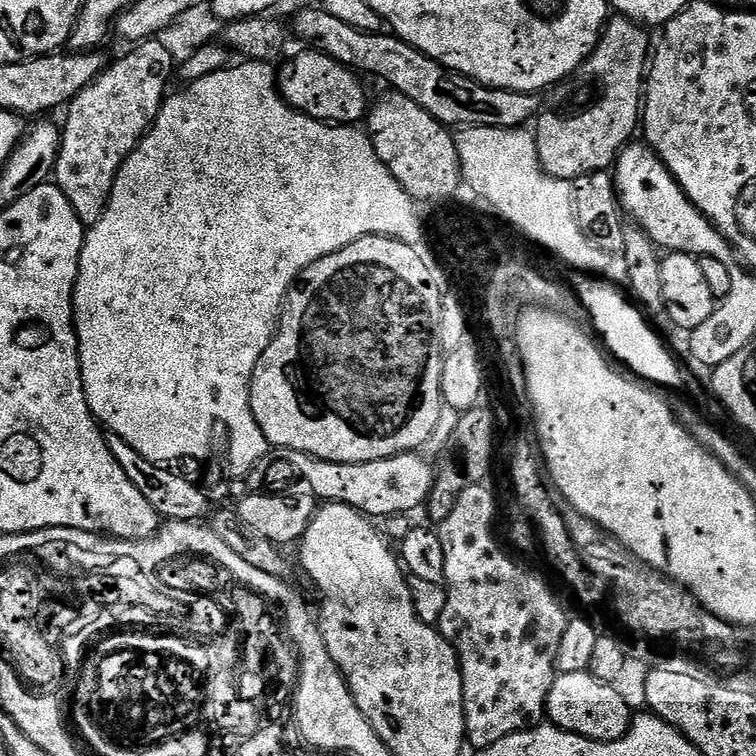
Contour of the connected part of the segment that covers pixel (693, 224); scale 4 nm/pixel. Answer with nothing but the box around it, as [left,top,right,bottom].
[614,143,734,265]

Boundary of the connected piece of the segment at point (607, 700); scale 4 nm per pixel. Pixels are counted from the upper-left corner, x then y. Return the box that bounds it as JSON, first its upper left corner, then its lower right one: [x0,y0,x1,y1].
[546,671,634,742]

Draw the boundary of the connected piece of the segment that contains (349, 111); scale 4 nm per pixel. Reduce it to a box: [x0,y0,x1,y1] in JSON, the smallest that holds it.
[278,50,370,126]

